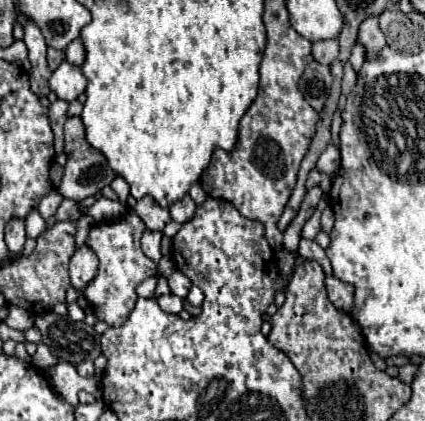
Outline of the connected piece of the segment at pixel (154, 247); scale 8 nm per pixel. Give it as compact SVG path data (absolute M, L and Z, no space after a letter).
M145 231L143 233L143 239L141 239L141 247L143 247L143 253L147 257L151 257L153 261L159 261L161 259L161 237L163 237L163 231Z

